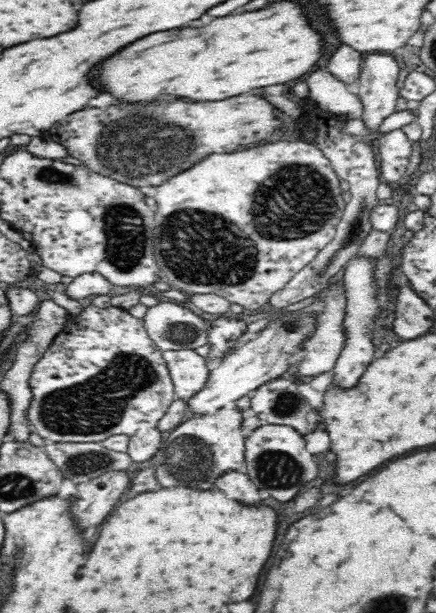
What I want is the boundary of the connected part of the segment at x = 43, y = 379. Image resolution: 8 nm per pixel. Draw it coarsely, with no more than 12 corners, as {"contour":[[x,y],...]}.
{"contour":[[85,307],[34,366],[53,443],[157,427],[176,399],[143,319]]}

